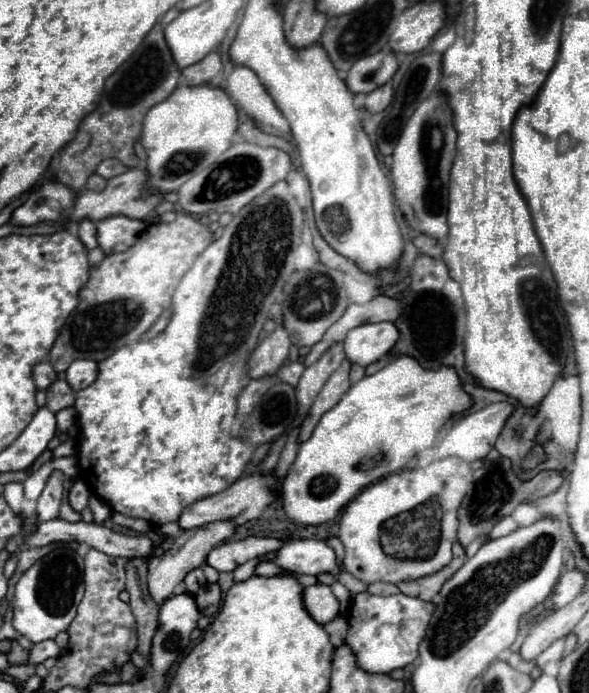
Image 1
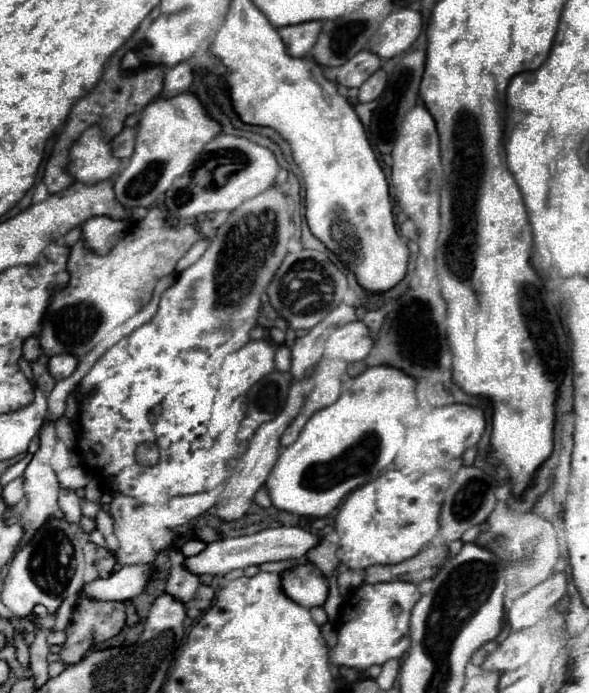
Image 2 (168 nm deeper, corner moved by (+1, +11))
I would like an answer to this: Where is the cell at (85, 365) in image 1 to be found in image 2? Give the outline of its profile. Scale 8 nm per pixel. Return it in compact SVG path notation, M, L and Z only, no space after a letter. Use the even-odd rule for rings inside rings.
M58 354L58 356L52 356L48 360L48 372L58 382L58 380L68 378L76 370L76 364L78 364L78 360L74 356L70 356L70 354Z

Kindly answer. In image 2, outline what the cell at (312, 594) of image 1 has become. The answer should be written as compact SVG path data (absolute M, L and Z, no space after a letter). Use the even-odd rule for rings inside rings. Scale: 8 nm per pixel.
M296 564L280 574L282 592L304 608L322 606L328 596L326 578L312 564Z

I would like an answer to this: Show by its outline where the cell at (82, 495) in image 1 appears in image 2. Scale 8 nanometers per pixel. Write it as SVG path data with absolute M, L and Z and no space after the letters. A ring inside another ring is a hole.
M60 490L60 496L58 496L58 506L64 514L64 518L68 522L80 522L82 514L80 514L80 498L74 490Z

